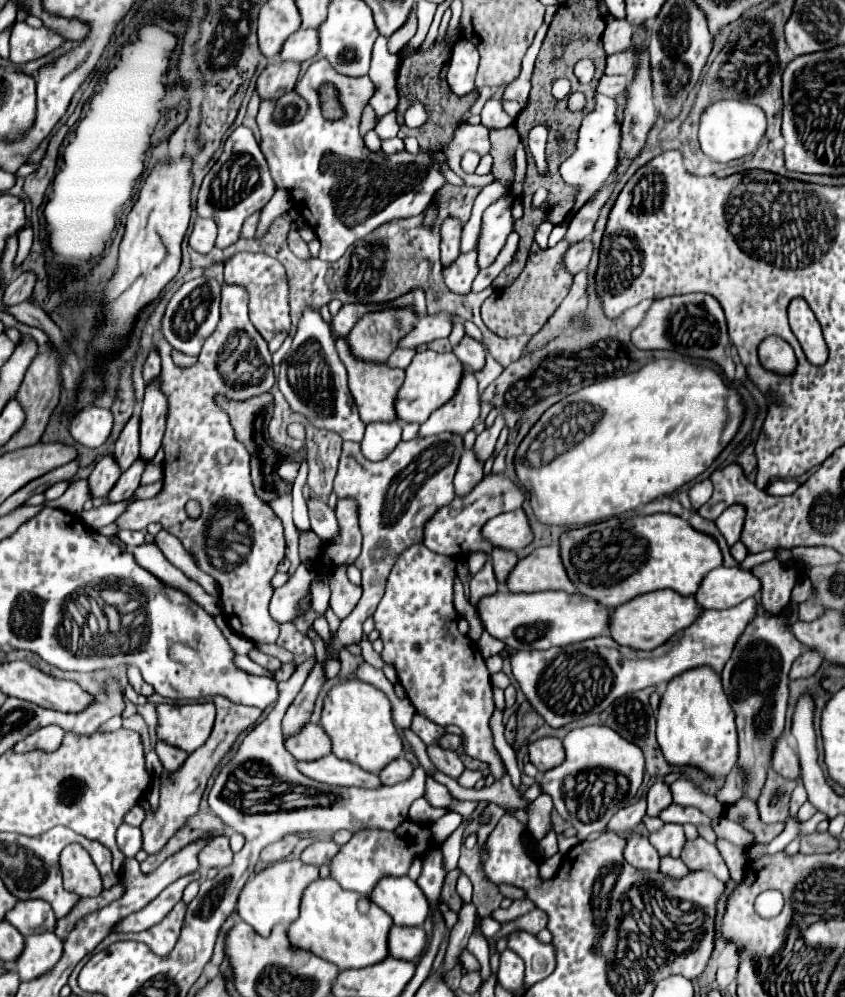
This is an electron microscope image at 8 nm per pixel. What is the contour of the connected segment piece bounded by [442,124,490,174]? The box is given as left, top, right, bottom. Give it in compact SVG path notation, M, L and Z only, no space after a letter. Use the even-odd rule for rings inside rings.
M460 124L458 130L454 132L454 140L450 144L442 146L442 152L446 154L448 164L456 174L464 172L460 166L460 160L462 160L462 154L468 150L474 150L478 154L490 152L490 136L482 124L478 124L478 126Z

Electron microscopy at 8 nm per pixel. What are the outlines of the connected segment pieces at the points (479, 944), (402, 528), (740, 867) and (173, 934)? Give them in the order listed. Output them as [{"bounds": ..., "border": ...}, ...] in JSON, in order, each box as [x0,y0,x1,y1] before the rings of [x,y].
[{"bounds":[466,934,492,980],"border":[[[472,934],[472,936],[470,936],[470,942],[468,942],[468,946],[466,946],[466,950],[472,952],[480,962],[481,977],[482,980],[486,980],[492,972],[489,964],[488,940],[482,938],[482,936],[474,936],[474,934]]]},{"bounds":[326,436,462,660],"border":[[[432,436],[426,440],[414,438],[410,442],[400,442],[394,452],[384,458],[382,462],[370,462],[362,456],[360,444],[358,442],[344,442],[342,444],[342,456],[340,456],[340,466],[338,474],[334,478],[334,494],[342,498],[352,498],[358,504],[358,526],[364,536],[362,542],[362,552],[356,558],[354,566],[362,572],[362,598],[356,604],[356,608],[350,612],[348,618],[340,622],[340,628],[332,634],[330,644],[326,646],[326,658],[332,660],[332,648],[338,652],[350,644],[358,644],[362,638],[362,624],[368,616],[374,614],[374,608],[378,606],[380,598],[384,596],[384,586],[390,576],[390,570],[394,568],[398,556],[410,548],[412,544],[422,544],[424,538],[424,526],[426,522],[438,512],[438,508],[448,506],[454,500],[454,474],[462,456],[462,436]]]},{"bounds":[716,840,746,882],"border":[[[718,840],[716,846],[718,846],[718,850],[722,852],[722,856],[724,856],[724,860],[726,860],[726,866],[728,866],[728,870],[730,870],[732,880],[734,880],[734,882],[742,882],[744,870],[746,870],[746,862],[744,862],[744,858],[742,858],[742,850],[736,848],[736,846],[732,846],[732,844],[726,842],[726,840]]]},{"bounds":[98,900,186,954],"border":[[[180,900],[168,912],[168,916],[162,922],[158,922],[156,926],[152,926],[150,930],[144,930],[140,934],[110,934],[100,942],[98,950],[104,950],[118,940],[138,940],[138,942],[148,944],[154,954],[170,954],[174,944],[178,942],[180,928],[182,928],[182,922],[184,922],[184,914],[186,914],[186,904]]]}]

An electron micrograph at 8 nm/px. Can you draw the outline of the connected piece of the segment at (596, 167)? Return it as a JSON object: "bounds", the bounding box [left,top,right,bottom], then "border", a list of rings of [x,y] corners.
{"bounds":[559,94,622,210],"border":[[[596,94],[596,108],[594,112],[586,114],[578,132],[576,151],[559,168],[560,175],[566,184],[576,188],[576,204],[574,210],[586,204],[586,200],[592,196],[592,192],[606,180],[610,170],[614,168],[622,144],[622,130],[618,126],[616,118],[616,102],[604,94]]]}

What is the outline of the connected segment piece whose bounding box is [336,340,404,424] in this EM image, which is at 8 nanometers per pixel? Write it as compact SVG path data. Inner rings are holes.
M336 340L336 348L338 348L338 354L340 354L344 366L348 368L348 386L350 386L350 392L352 392L354 402L358 406L360 420L364 424L398 420L394 402L396 402L396 396L398 396L398 388L404 384L404 370L386 368L384 364L366 364L366 362L352 358L352 354L346 348L346 340Z

